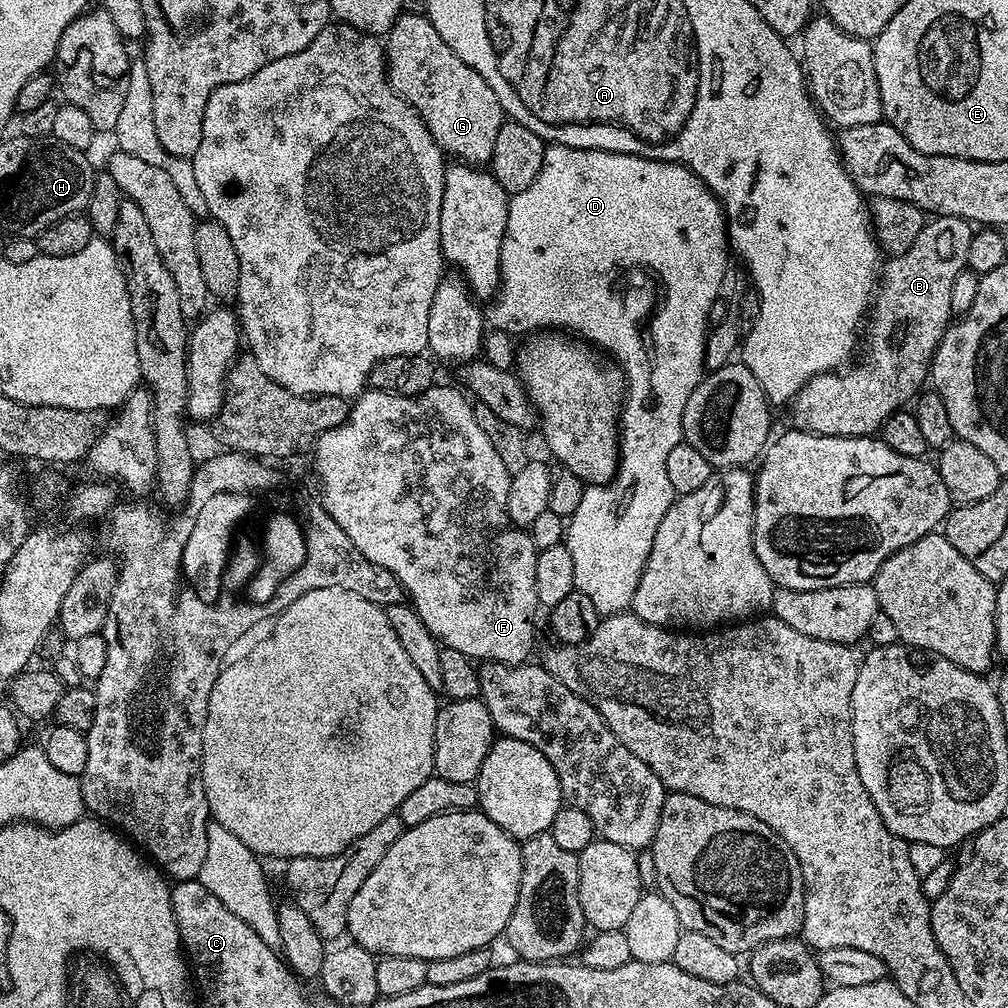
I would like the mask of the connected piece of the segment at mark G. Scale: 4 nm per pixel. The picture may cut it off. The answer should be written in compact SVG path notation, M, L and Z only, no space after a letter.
M405 11L394 22L386 37L386 71L394 91L419 114L441 152L473 166L489 163L494 154L494 140L506 121L505 110L498 102L498 94L486 86L486 78L482 78L478 70L466 66L466 62L442 42L442 34L434 30L427 15Z

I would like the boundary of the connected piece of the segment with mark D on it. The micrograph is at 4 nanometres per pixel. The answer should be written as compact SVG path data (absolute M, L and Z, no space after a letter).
M548 144L542 168L534 182L522 193L512 194L508 201L506 234L502 238L500 259L500 286L486 308L487 327L510 334L514 338L524 338L541 330L567 330L597 349L605 348L613 356L609 357L619 365L624 374L626 391L624 407L620 413L620 465L616 468L616 476L608 484L587 485L578 508L566 520L566 543L570 550L570 558L574 558L574 589L586 594L586 598L594 602L594 610L598 610L601 617L631 609L634 590L642 578L642 570L648 561L654 534L658 534L658 522L662 522L666 510L670 510L670 506L677 499L676 491L670 486L670 477L666 474L666 458L670 455L670 450L674 450L674 446L678 446L684 439L682 426L684 407L692 391L700 385L700 381L706 375L704 343L710 329L708 315L711 314L712 307L718 304L722 278L730 270L728 256L730 257L730 245L724 207L718 197L682 164L647 160L641 156L621 152L582 150L565 144Z

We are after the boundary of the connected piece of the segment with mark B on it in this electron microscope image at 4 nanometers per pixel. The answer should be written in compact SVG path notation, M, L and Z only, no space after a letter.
M962 216L929 219L914 246L910 246L906 254L891 257L883 265L862 332L864 357L860 365L857 368L845 367L841 372L823 372L810 378L790 402L793 429L819 436L872 436L879 433L892 412L901 411L907 405L904 403L908 399L909 403L925 387L932 367L932 355L954 316L950 310L950 290L954 287L954 278L958 278L958 274L968 267L966 254L970 250L973 231L973 225Z

